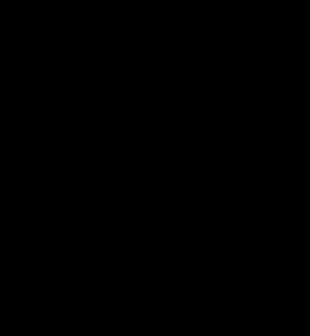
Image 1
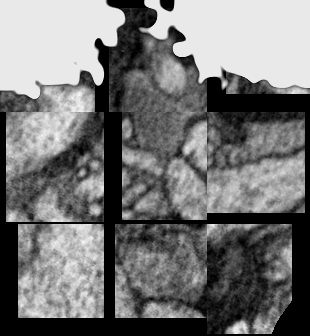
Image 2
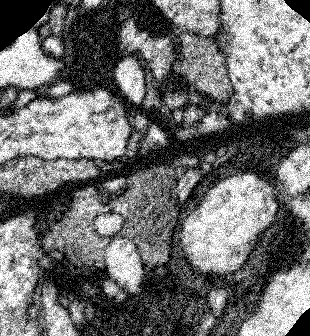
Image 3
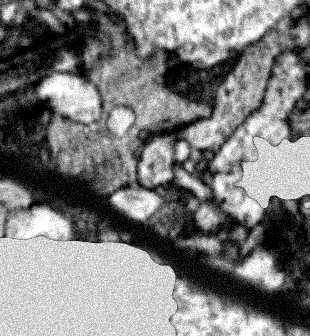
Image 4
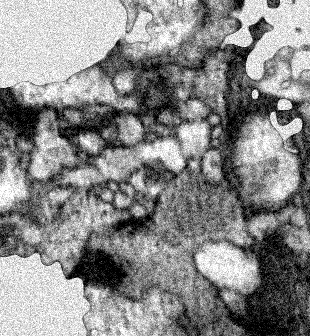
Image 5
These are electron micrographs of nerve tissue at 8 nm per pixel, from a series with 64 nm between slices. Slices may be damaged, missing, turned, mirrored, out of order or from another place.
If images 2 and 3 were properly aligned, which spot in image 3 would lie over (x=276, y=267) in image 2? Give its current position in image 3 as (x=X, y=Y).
(x=46, y=53)

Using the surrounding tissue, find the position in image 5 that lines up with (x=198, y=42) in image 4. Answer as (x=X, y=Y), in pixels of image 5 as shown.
(x=100, y=306)

